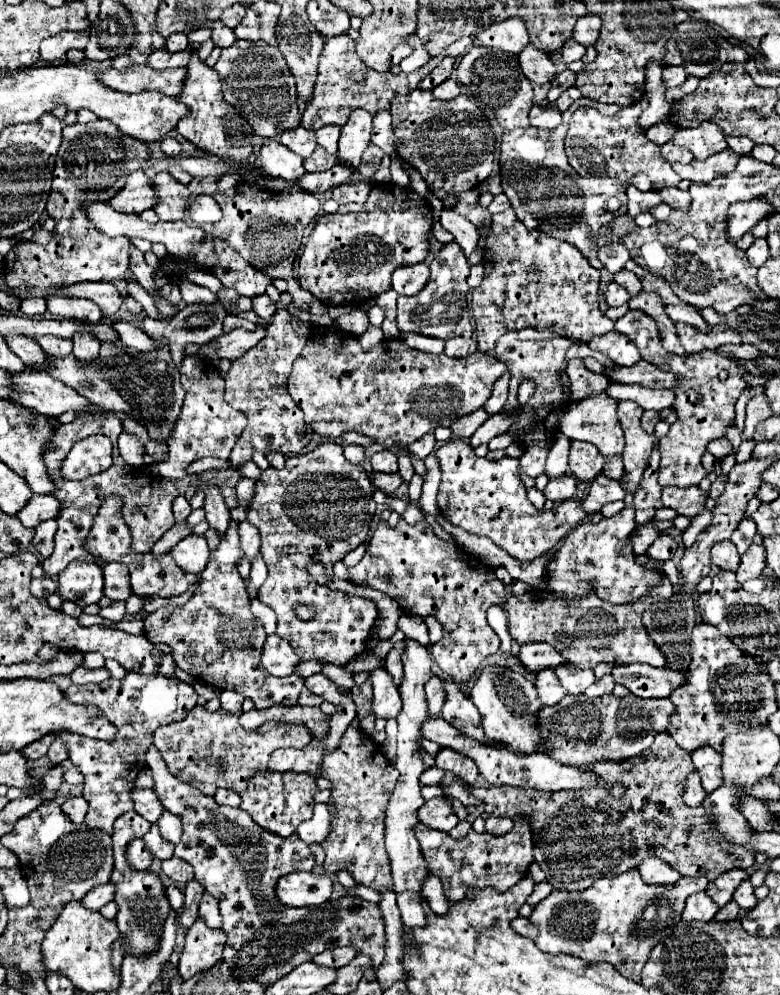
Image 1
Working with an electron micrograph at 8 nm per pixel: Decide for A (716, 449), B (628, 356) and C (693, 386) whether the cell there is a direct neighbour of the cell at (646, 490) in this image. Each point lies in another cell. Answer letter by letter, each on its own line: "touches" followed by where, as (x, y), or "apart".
A: apart
B: apart
C: touches (657, 467)

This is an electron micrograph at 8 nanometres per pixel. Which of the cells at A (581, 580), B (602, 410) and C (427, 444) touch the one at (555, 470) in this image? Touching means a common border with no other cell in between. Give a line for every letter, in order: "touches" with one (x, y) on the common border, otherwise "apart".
A: apart
B: touches (565, 435)
C: apart

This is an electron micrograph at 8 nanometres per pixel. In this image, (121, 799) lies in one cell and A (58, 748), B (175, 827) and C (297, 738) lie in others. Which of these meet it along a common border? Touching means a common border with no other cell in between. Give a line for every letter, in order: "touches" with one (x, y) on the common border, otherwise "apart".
A: touches (65, 745)
B: apart
C: touches (171, 723)

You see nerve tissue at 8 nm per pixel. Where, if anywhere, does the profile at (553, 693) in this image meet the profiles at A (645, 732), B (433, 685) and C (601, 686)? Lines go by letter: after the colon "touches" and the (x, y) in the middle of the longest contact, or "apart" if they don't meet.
A: touches (556, 703)
B: apart
C: apart

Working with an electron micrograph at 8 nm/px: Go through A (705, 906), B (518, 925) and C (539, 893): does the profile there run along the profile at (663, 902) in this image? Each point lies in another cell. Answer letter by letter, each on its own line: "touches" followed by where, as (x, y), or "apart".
A: touches (687, 899)
B: touches (534, 926)
C: touches (544, 898)

